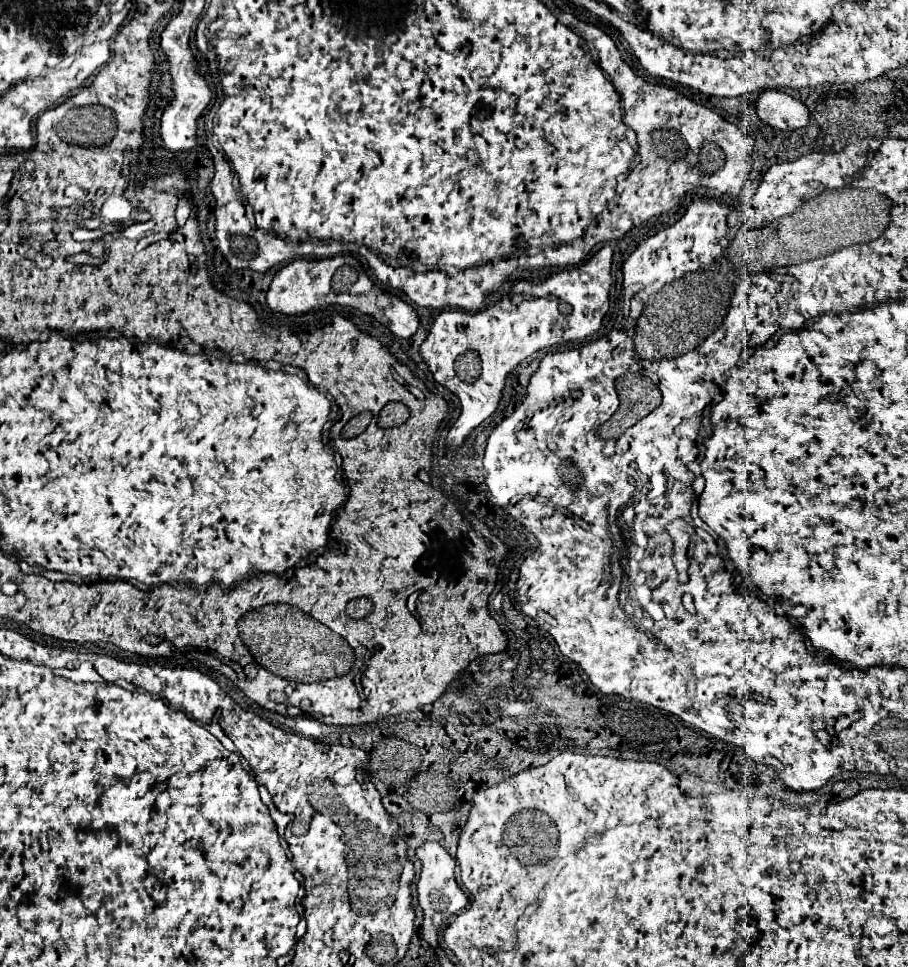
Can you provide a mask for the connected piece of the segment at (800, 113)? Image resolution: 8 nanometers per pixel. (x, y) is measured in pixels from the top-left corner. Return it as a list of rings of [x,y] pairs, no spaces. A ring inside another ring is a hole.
[[[763,90],[757,98],[757,116],[777,128],[777,130],[787,130],[791,122],[799,120],[809,120],[809,110],[803,102],[791,98],[785,92],[779,90]]]

